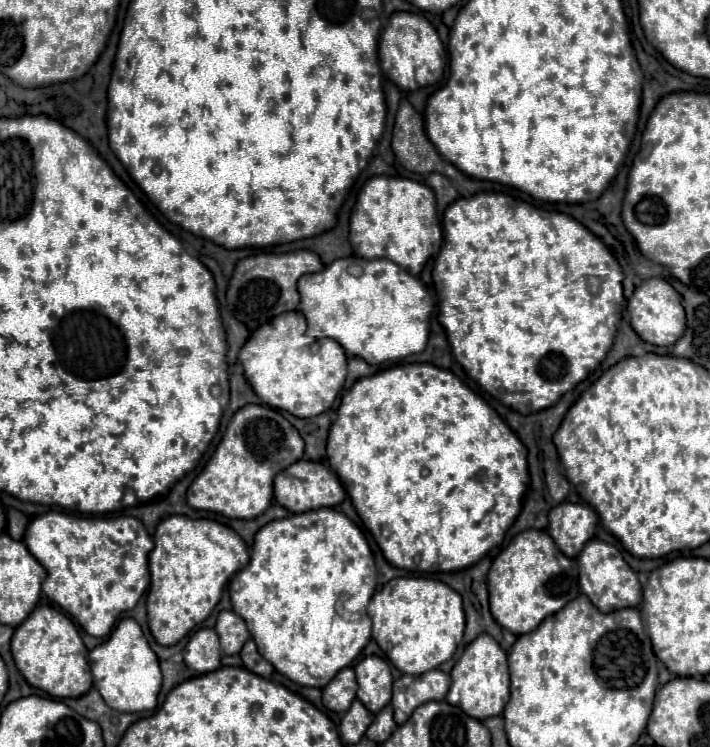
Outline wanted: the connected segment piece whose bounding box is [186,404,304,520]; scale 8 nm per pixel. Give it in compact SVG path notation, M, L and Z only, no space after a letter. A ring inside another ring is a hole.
M246 404L232 416L216 452L202 474L190 484L186 492L188 504L228 518L256 518L272 502L274 476L292 462L300 460L302 454L302 436L278 410L266 404Z

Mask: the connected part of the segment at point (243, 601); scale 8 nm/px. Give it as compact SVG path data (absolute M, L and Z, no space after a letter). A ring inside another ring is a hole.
M320 508L320 510L310 510L310 512L304 512L304 514L290 514L286 518L280 518L280 520L272 520L268 522L264 528L260 528L254 536L254 546L252 546L252 556L250 556L250 562L246 568L242 568L230 582L230 600L232 600L232 606L234 606L234 612L240 614L252 634L252 638L256 636L256 646L258 646L258 652L280 672L284 674L286 678L302 684L302 686L314 686L314 688L324 688L342 668L350 666L358 654L362 652L362 648L368 644L370 640L370 628L372 628L372 622L370 618L366 616L366 606L374 594L377 585L377 570L374 563L373 553L370 552L370 546L366 542L366 538L362 536L360 528L346 518L344 512L336 510L336 508ZM346 594L346 598L354 598L354 614L360 614L360 616L352 616L352 620L344 620L340 614L338 614L338 602L340 598Z

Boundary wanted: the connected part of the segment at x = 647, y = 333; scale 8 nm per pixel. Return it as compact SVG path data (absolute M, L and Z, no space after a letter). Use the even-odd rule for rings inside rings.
M650 278L644 280L628 300L628 314L630 324L636 334L656 346L672 346L682 334L686 326L686 314L680 304L680 294L664 280L664 278Z

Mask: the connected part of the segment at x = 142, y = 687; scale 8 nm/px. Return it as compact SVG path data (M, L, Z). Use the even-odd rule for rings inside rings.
M122 618L108 640L88 652L88 662L94 676L94 686L110 708L120 712L142 712L156 708L162 684L160 662L134 618Z

